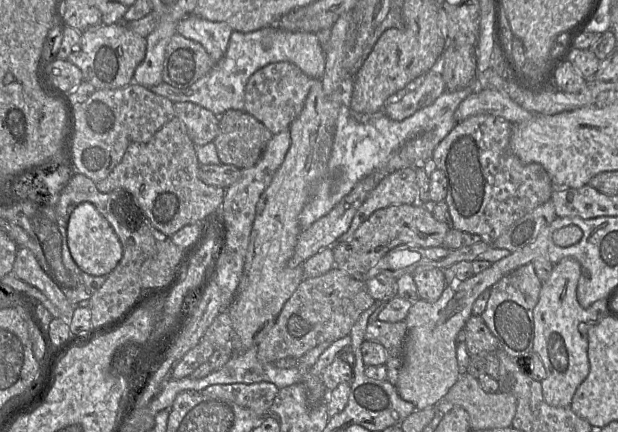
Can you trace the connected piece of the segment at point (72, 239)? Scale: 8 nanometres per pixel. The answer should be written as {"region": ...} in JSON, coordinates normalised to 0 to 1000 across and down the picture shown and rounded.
{"region":[[[133,468],[117,488],[108,519],[108,565],[125,616],[150,639],[176,634],[197,595],[197,567],[175,512],[146,468]]]}

